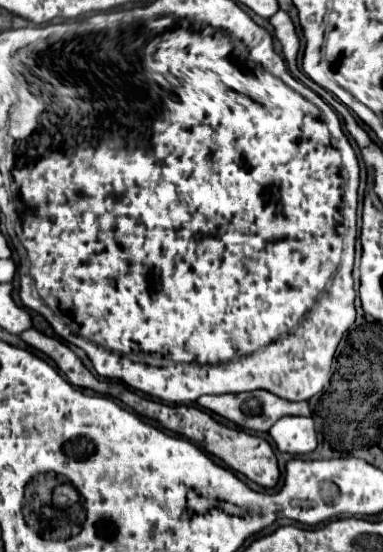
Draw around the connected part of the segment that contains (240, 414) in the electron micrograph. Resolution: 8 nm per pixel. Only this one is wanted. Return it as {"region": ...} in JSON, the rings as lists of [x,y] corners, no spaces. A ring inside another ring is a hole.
{"region":[[[258,389],[258,391],[248,391],[248,393],[230,393],[230,395],[202,395],[198,399],[198,405],[204,409],[210,409],[222,417],[226,417],[228,421],[236,423],[242,429],[250,429],[250,431],[270,431],[270,427],[286,415],[310,415],[308,403],[302,401],[286,401],[280,399],[278,395],[272,395],[270,391]]]}

